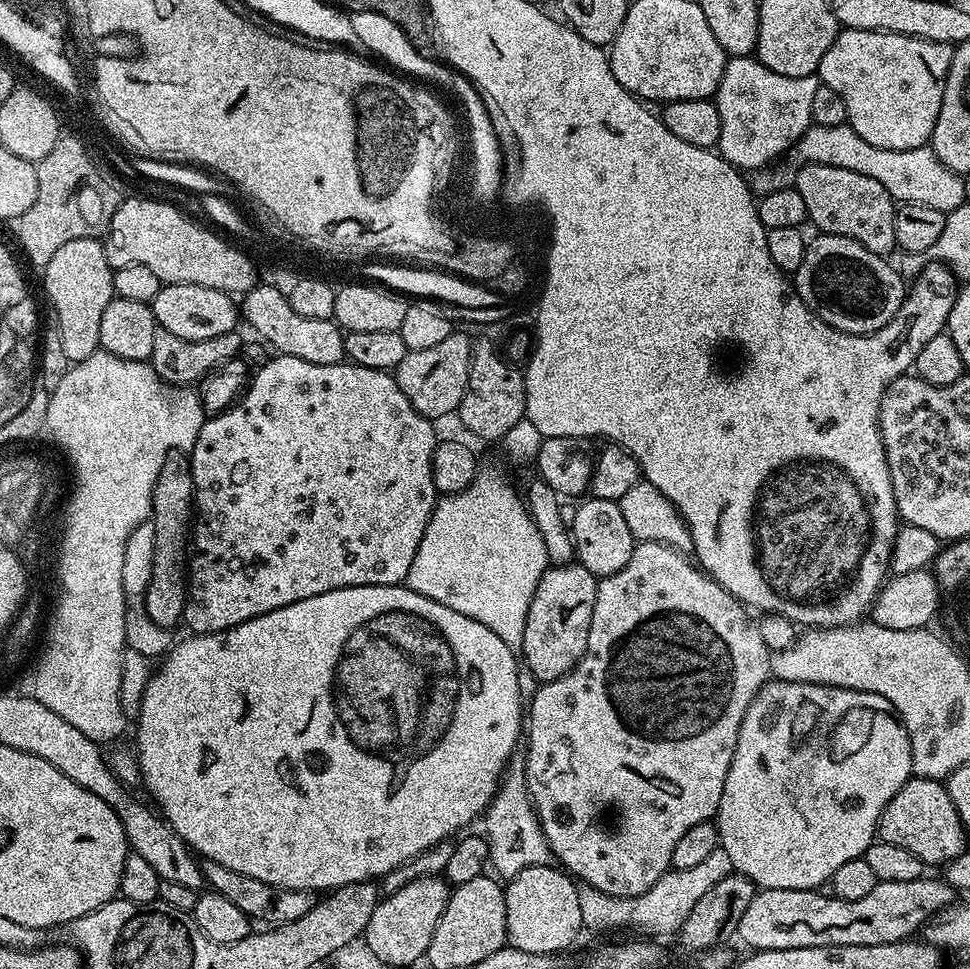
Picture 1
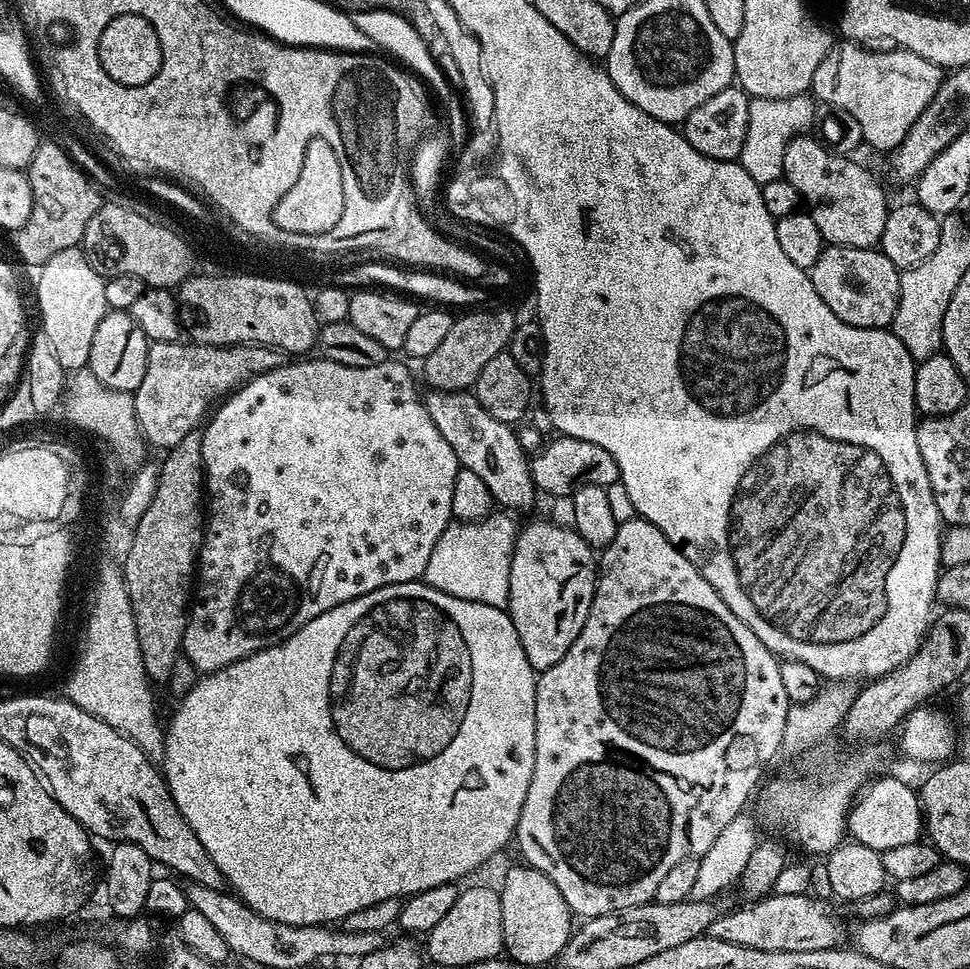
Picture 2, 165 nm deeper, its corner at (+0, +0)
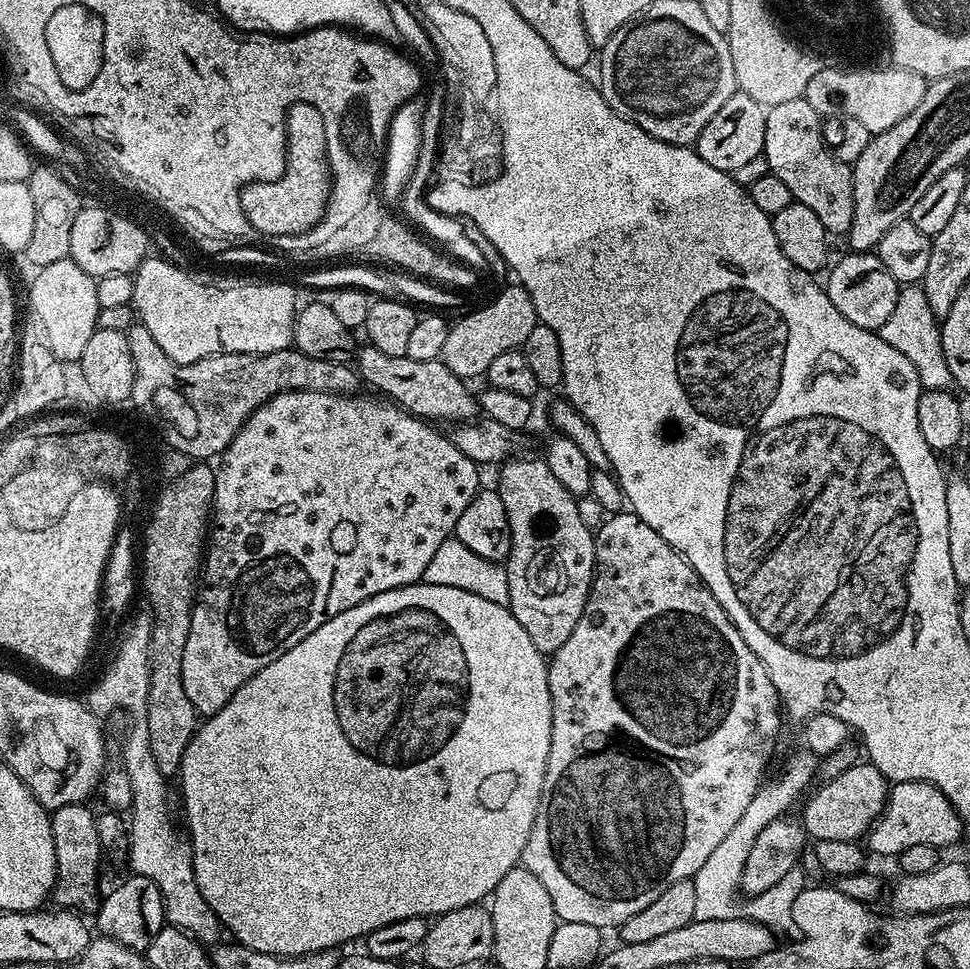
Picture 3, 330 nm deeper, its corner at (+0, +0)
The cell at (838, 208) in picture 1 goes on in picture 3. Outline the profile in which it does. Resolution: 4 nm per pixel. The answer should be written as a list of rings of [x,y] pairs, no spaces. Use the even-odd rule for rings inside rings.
[[[803,96],[771,105],[766,118],[766,142],[762,155],[768,163],[769,173],[782,178],[795,203],[807,206],[829,234],[847,234],[854,218],[852,169],[838,162],[838,158],[828,151],[824,143],[825,129],[822,124],[820,128],[820,120],[821,113],[816,112]]]

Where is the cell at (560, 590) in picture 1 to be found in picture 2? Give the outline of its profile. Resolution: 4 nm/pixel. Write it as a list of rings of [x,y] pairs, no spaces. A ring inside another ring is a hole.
[[[536,520],[517,531],[510,562],[510,594],[506,612],[512,617],[514,630],[518,630],[518,638],[522,642],[522,650],[526,650],[526,658],[537,673],[545,672],[550,666],[554,666],[554,662],[562,662],[562,654],[566,654],[574,638],[578,638],[590,614],[597,579],[598,560],[594,549],[571,527],[563,528],[548,520]]]

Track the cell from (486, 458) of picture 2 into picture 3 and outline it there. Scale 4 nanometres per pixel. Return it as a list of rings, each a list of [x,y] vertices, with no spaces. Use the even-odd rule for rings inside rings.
[[[364,346],[355,357],[354,367],[365,385],[373,384],[377,393],[383,394],[393,404],[399,404],[411,416],[418,416],[429,422],[463,422],[477,419],[477,397],[474,392],[472,396],[469,385],[454,375],[441,359],[418,362],[409,356],[382,354],[382,350]]]

